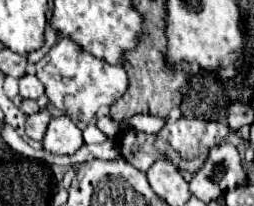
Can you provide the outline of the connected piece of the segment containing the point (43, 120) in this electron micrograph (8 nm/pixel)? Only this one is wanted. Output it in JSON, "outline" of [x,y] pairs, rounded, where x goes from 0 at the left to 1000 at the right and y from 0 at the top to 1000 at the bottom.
{"outline":[[[169,529],[169,539],[154,539],[154,549],[122,558],[122,568],[106,568],[106,597],[98,597],[106,665],[122,665],[138,684],[161,684],[169,655],[177,655],[177,636],[185,636],[193,578],[201,578],[201,558],[193,558],[185,529]]]}

